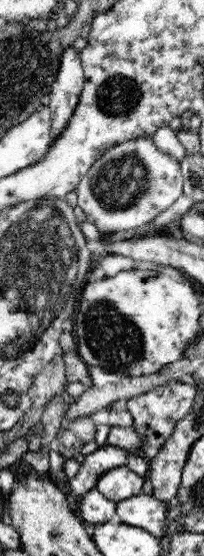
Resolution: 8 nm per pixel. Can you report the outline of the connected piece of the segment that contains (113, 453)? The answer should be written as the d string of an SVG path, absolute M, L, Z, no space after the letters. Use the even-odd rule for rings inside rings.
M109 444L100 446L94 453L84 457L76 477L68 480L72 494L86 495L90 489L96 487L96 481L100 475L116 467L124 466L128 457L128 451L116 448Z

